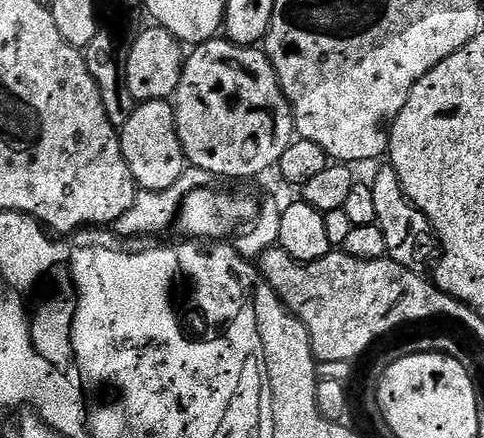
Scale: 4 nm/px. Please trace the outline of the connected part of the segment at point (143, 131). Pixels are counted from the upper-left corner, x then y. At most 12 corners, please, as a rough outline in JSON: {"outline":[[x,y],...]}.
{"outline":[[138,104],[120,126],[138,186],[171,187],[185,168],[175,109]]}

